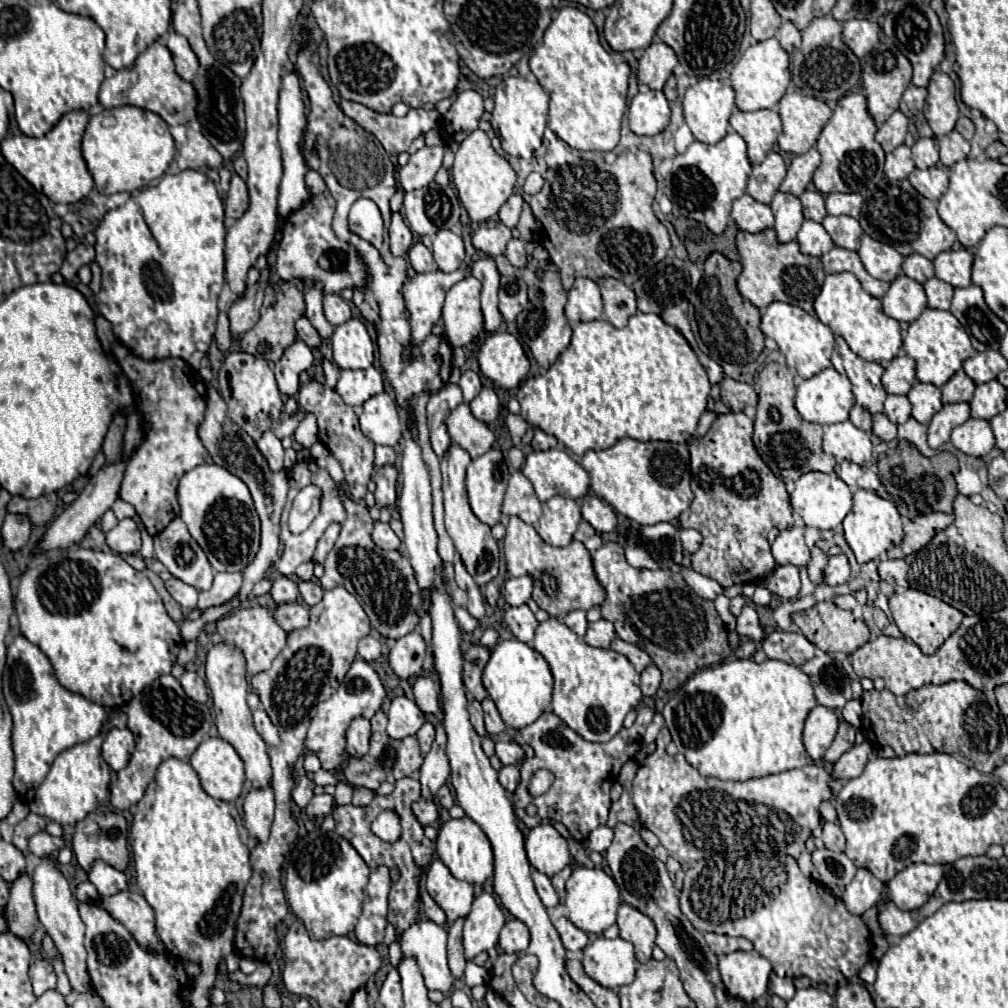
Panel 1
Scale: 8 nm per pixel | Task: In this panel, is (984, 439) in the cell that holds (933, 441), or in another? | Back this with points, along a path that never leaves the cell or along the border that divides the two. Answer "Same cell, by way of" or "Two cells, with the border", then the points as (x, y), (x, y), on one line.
Two cells, with the border (949, 441), (951, 439), (952, 431), (956, 427), (959, 427), (960, 425), (966, 423), (966, 421), (968, 421), (968, 419), (971, 418)

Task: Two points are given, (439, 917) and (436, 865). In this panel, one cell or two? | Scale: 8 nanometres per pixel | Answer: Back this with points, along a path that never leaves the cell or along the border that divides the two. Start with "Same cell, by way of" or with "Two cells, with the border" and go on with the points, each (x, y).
Two cells, with the border (423, 880), (430, 897), (444, 910), (450, 923)

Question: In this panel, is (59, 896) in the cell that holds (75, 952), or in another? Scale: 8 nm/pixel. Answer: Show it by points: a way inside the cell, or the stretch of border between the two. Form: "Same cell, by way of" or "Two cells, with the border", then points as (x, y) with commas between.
Same cell, by way of (76, 939)

